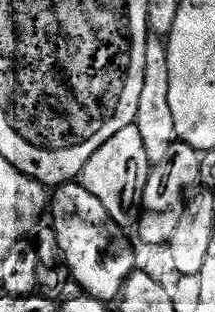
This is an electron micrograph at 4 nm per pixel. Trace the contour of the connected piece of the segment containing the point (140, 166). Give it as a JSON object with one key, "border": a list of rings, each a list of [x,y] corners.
{"border":[[[136,124],[123,127],[87,159],[81,172],[79,183],[107,207],[107,215],[116,225],[122,227],[136,226],[141,219],[143,191],[147,187],[151,166],[147,159],[147,147],[143,147],[143,135],[139,135]]]}

